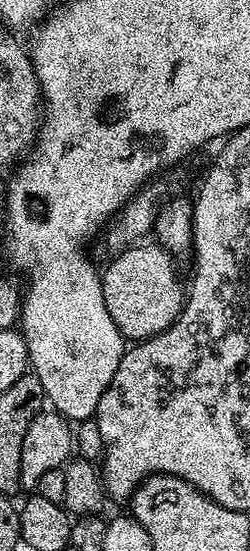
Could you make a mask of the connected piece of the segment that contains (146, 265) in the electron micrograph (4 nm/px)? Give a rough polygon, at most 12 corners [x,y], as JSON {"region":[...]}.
{"region":[[156,243],[117,252],[100,279],[132,343],[165,333],[186,285]]}

